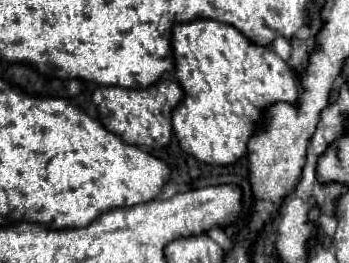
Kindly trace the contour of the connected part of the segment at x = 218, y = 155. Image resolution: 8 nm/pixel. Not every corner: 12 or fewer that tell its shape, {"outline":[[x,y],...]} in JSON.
{"outline":[[233,25],[173,27],[179,147],[231,165],[299,85]]}

